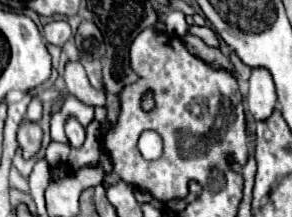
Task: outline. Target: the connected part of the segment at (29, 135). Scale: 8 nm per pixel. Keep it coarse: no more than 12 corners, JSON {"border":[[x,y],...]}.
{"border":[[23,122],[17,142],[25,160],[37,156],[43,140],[39,124]]}

